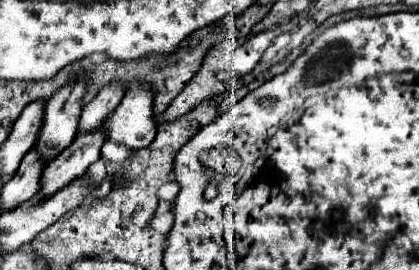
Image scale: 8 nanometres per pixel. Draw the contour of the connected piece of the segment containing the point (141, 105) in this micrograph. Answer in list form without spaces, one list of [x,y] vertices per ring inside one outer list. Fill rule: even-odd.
[[[132,83],[122,103],[116,107],[106,123],[108,139],[126,145],[128,149],[140,149],[150,145],[156,137],[156,121],[152,109],[154,93],[144,83]]]

